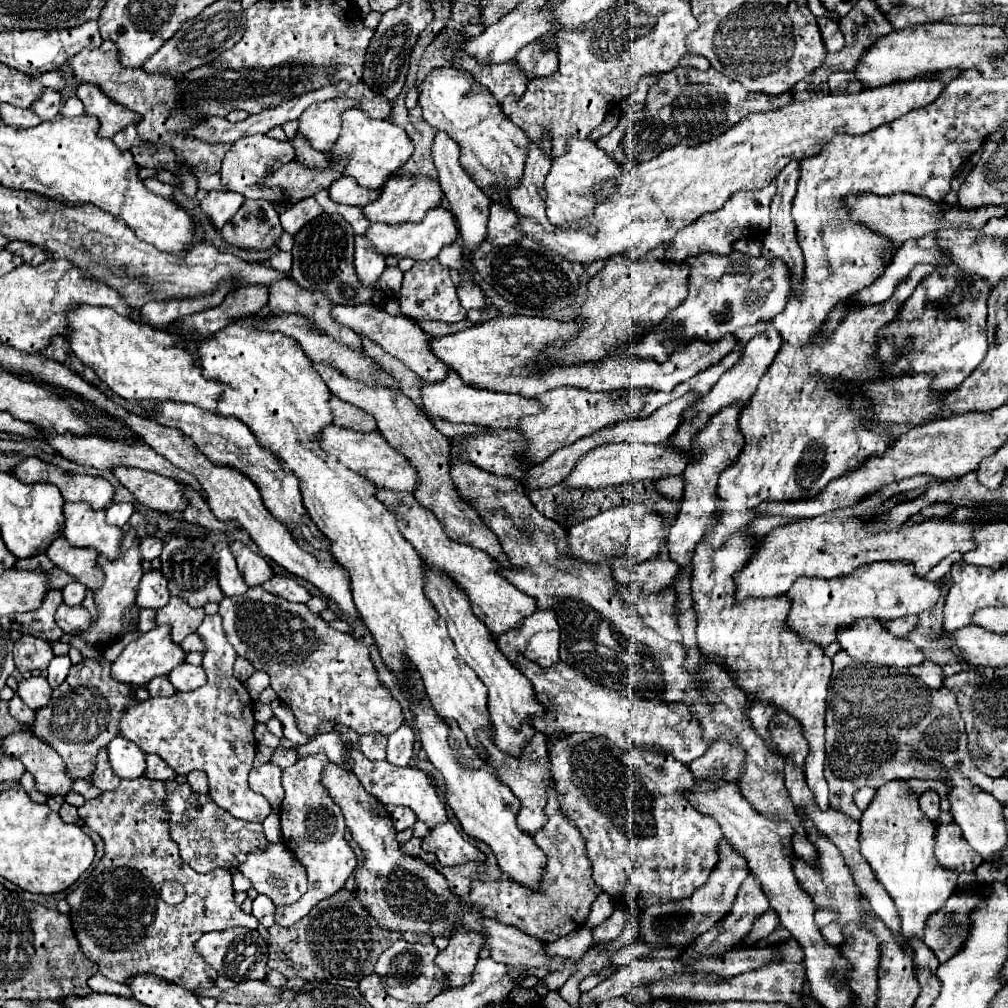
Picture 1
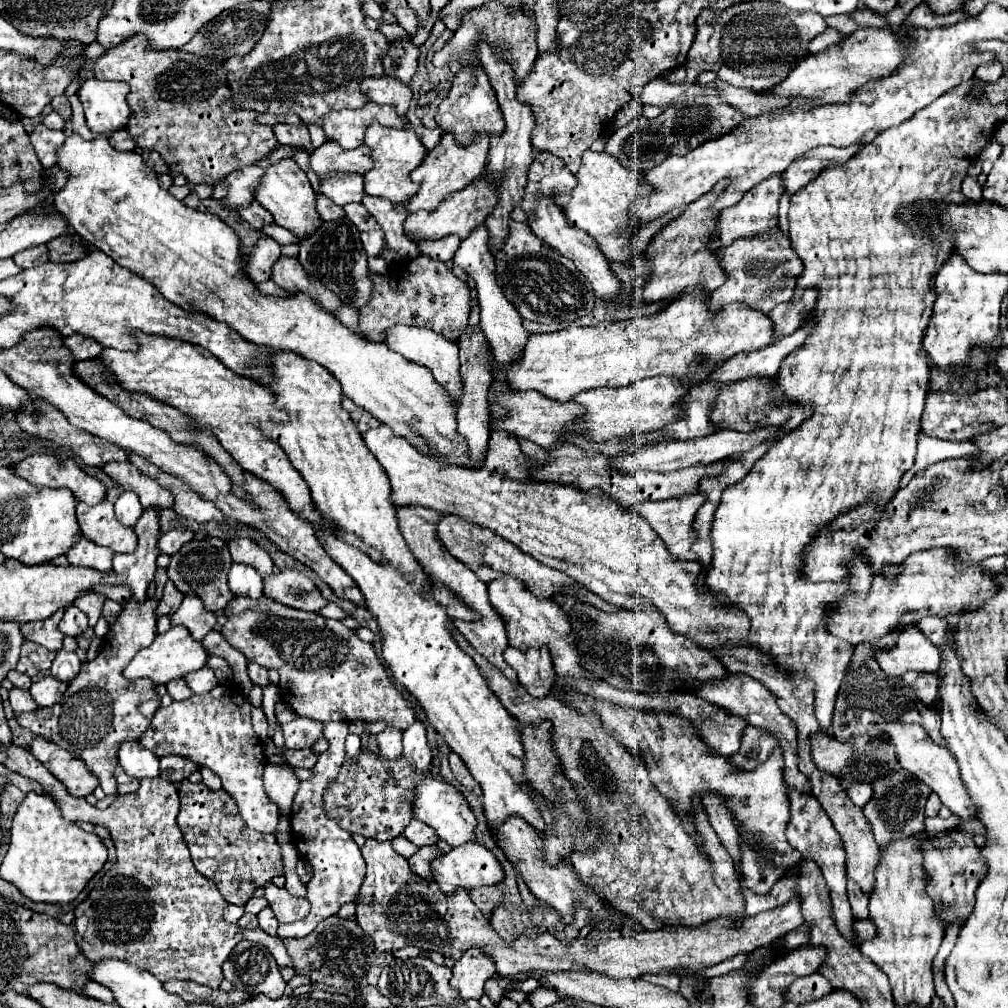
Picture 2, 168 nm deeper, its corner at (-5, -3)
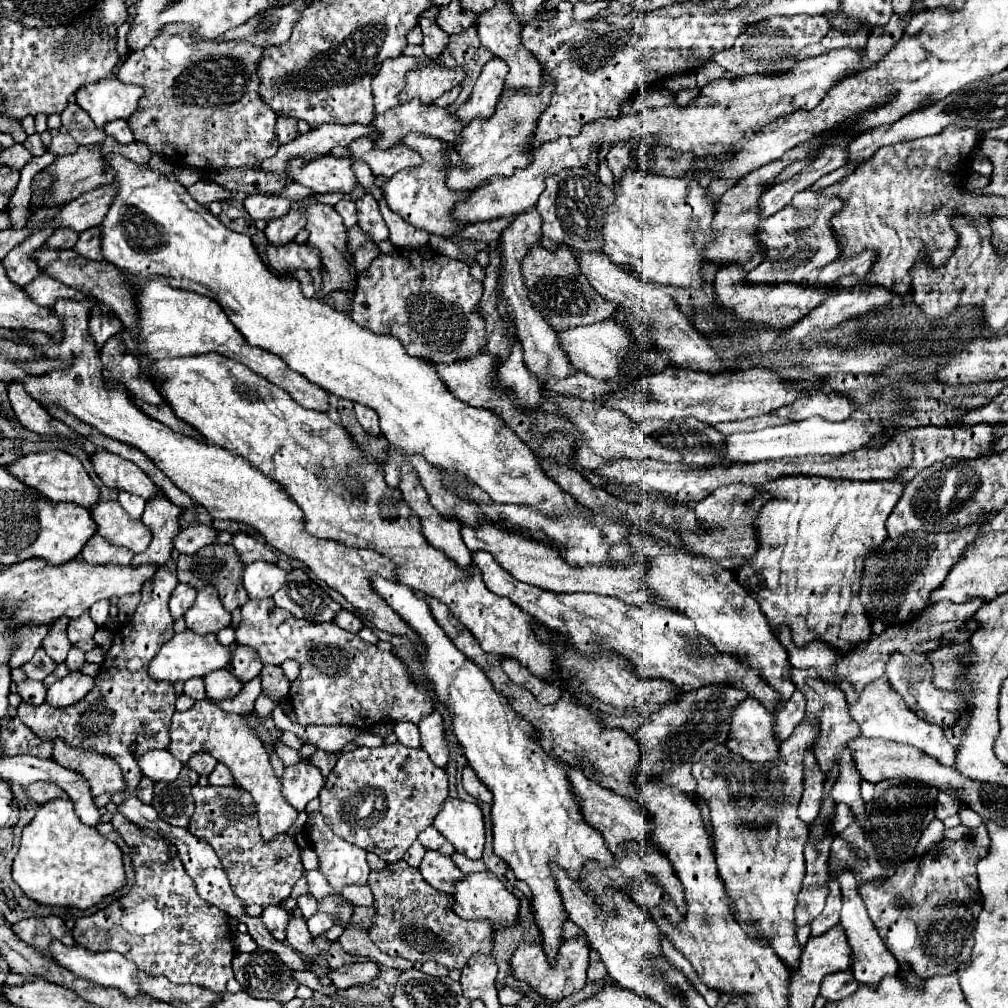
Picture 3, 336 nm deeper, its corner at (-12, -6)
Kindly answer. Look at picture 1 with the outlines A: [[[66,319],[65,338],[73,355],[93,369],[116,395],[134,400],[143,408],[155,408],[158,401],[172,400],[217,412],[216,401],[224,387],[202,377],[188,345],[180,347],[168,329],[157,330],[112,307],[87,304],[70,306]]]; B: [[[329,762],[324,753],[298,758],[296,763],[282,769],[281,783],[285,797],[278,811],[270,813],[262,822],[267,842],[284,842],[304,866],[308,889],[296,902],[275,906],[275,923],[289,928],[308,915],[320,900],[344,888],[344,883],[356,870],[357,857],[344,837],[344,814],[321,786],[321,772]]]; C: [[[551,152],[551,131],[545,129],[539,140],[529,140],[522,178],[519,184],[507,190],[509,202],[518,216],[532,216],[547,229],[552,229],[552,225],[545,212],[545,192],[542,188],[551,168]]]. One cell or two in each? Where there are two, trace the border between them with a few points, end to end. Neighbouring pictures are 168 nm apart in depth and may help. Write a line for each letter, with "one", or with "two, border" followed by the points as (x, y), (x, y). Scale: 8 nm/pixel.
A: one
B: two, border (278, 811), (280, 834), (283, 841)
C: one

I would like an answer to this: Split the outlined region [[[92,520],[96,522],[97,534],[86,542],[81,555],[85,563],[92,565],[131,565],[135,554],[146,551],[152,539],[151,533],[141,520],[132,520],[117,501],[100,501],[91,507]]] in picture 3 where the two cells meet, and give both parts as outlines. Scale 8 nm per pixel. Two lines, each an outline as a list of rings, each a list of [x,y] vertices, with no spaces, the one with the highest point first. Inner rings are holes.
[[[100,501],[95,507],[91,507],[90,514],[96,522],[97,534],[108,543],[124,547],[135,554],[142,553],[149,547],[152,537],[146,525],[141,520],[132,520],[117,501]]]
[[[95,534],[86,542],[81,555],[85,563],[92,565],[114,564],[128,566],[131,565],[135,553],[119,545],[112,545],[99,534]]]

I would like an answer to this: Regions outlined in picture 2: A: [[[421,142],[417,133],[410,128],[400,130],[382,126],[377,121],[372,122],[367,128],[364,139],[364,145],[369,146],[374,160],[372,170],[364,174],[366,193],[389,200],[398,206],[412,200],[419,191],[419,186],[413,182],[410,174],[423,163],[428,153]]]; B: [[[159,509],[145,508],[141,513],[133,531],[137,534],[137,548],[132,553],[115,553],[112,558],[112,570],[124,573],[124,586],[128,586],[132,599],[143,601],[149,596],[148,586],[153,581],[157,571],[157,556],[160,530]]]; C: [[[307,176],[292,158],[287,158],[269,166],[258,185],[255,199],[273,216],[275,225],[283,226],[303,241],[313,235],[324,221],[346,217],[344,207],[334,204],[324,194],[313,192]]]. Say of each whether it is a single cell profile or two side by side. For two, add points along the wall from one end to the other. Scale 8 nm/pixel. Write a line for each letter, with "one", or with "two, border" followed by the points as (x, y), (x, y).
A: one
B: one
C: two, border (317, 195), (315, 201), (316, 211), (324, 220)

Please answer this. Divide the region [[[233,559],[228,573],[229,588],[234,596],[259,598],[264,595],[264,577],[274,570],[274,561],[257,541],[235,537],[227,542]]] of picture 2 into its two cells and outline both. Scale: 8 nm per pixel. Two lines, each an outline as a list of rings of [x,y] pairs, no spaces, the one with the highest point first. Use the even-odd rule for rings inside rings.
[[[235,537],[227,542],[227,547],[233,563],[251,566],[261,574],[261,577],[267,577],[273,573],[274,561],[257,541],[247,537]]]
[[[232,564],[228,573],[228,583],[234,596],[256,599],[264,595],[264,577],[246,564]]]

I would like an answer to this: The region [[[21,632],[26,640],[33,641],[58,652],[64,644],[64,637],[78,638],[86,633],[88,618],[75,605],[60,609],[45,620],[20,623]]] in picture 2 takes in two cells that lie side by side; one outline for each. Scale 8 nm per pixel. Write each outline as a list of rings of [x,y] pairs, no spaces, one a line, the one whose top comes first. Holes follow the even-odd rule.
[[[75,605],[68,606],[61,622],[58,625],[59,631],[64,637],[78,638],[81,634],[86,633],[88,628],[88,618]]]
[[[60,609],[45,620],[20,623],[21,632],[26,640],[58,652],[64,644],[64,635],[58,628],[64,613],[65,609]]]

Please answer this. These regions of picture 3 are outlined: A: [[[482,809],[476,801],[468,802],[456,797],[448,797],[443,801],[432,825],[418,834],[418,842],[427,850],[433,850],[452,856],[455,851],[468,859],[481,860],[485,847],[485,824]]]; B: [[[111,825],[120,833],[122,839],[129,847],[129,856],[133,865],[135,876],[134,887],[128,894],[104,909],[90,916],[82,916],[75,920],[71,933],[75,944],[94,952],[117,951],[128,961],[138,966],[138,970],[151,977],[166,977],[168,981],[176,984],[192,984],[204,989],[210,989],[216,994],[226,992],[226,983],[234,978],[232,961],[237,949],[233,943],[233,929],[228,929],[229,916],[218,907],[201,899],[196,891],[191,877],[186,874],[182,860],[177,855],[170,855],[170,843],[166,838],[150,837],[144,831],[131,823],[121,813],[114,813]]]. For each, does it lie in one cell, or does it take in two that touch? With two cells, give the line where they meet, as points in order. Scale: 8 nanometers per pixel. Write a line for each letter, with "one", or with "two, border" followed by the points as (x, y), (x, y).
A: two, border (432, 824), (444, 837), (455, 850)
B: one

